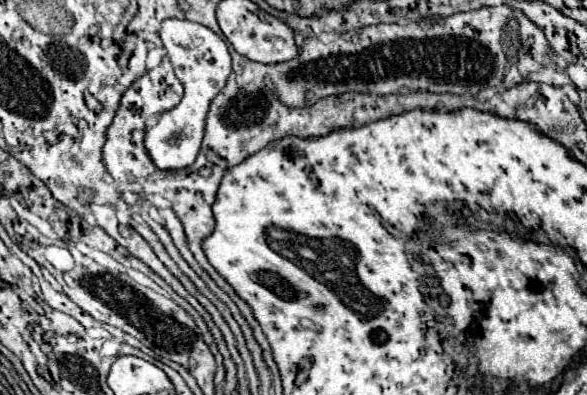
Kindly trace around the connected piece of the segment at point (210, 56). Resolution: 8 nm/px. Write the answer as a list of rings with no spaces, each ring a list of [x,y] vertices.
[[[166,19],[162,21],[160,39],[164,43],[164,49],[168,51],[168,57],[174,65],[176,77],[184,85],[184,97],[182,101],[170,109],[164,111],[154,125],[146,127],[144,133],[144,147],[150,155],[152,163],[162,171],[178,171],[184,167],[190,167],[196,161],[196,155],[202,145],[204,127],[206,127],[206,113],[208,105],[214,99],[214,95],[224,87],[228,75],[230,75],[230,53],[226,43],[212,33],[208,27],[186,21],[186,19]]]

